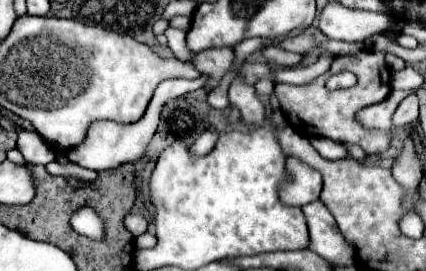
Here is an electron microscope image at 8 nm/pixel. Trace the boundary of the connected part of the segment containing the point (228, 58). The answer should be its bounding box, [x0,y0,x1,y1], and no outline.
[193,48,233,90]

